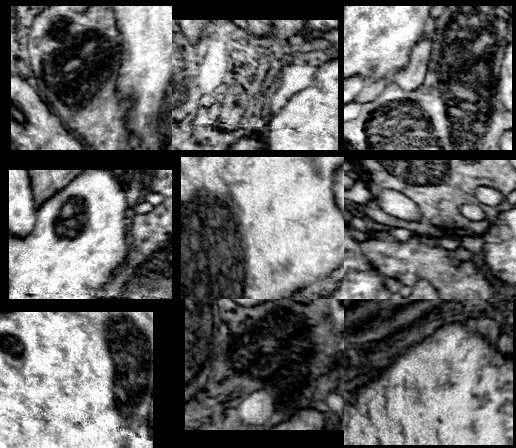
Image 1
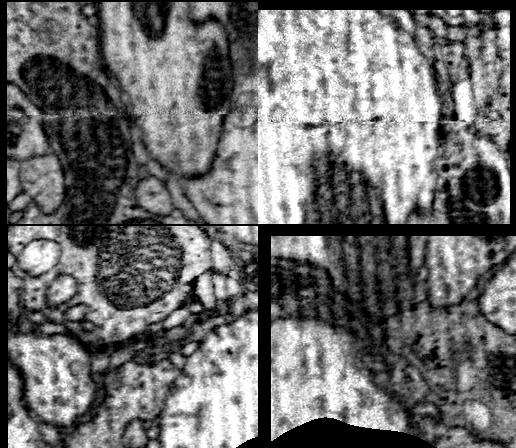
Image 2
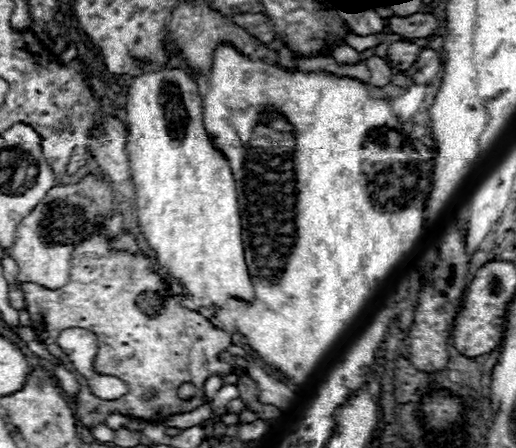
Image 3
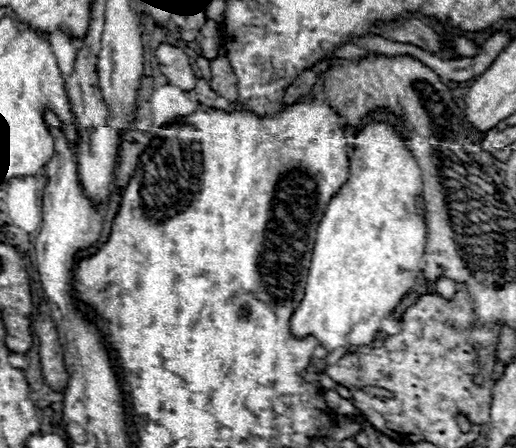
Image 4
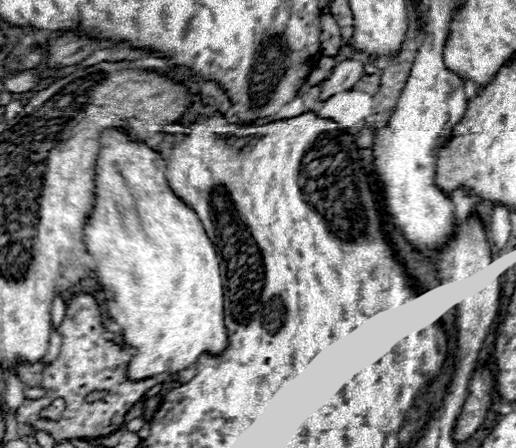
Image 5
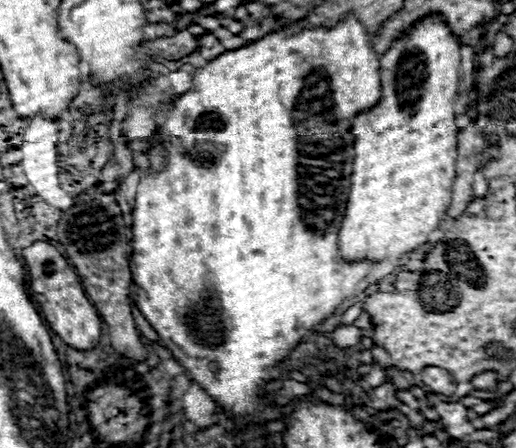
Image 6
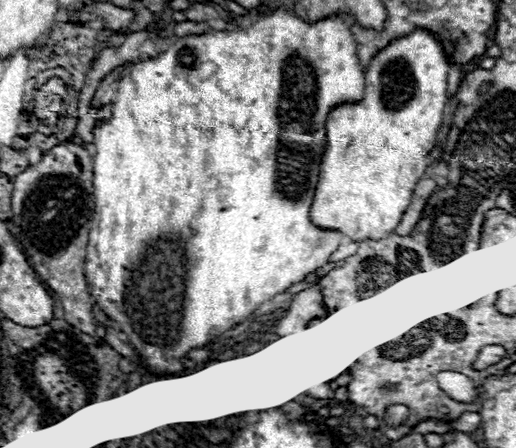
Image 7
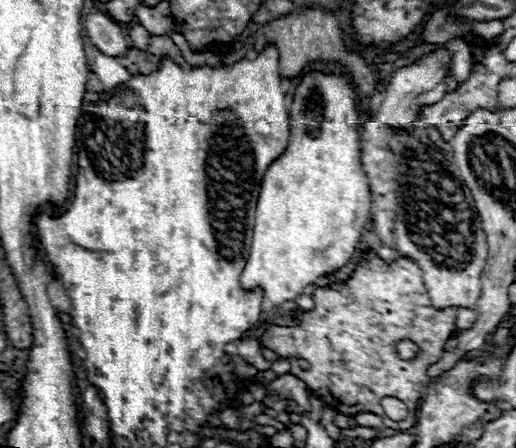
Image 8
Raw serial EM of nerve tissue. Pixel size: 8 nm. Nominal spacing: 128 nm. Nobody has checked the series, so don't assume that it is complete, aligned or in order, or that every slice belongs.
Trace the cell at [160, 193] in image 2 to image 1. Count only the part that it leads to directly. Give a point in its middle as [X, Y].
[410, 79]

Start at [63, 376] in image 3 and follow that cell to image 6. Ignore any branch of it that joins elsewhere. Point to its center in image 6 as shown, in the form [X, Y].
[491, 421]

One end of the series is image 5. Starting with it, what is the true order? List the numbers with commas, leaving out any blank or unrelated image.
5, 4, 8, 3, 6, 7, 1, 2

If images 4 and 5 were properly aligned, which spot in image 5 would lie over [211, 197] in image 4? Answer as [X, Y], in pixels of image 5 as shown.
[289, 190]

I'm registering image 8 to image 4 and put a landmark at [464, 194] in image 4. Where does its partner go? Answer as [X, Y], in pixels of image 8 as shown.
[417, 175]

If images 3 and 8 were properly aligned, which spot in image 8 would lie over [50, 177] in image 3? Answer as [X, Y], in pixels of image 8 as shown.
[451, 160]

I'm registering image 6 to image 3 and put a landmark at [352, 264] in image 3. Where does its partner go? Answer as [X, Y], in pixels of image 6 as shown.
[238, 240]

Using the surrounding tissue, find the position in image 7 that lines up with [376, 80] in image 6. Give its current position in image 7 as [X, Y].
[360, 100]

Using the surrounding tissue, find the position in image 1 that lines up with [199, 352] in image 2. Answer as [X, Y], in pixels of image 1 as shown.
[347, 222]

